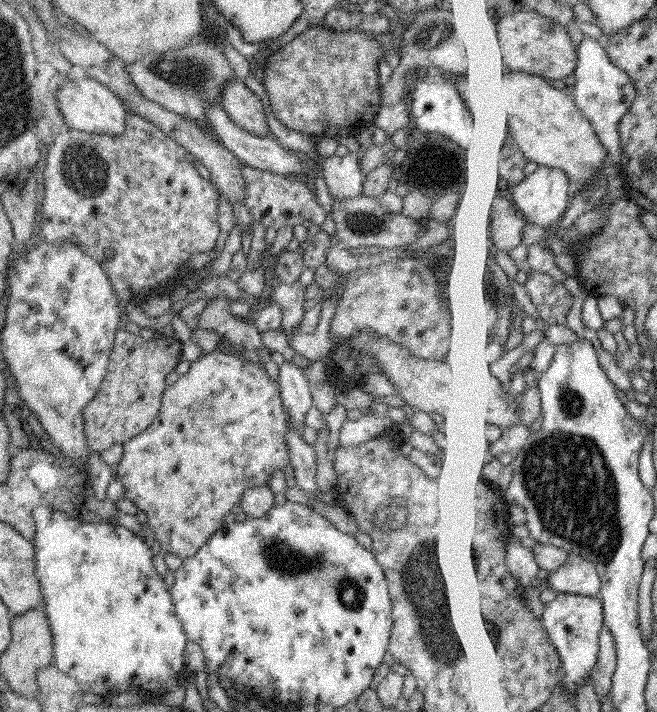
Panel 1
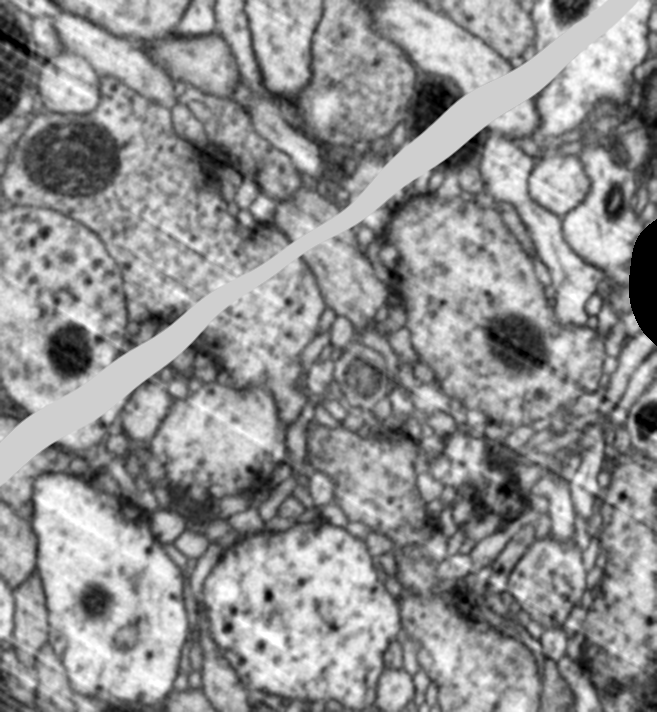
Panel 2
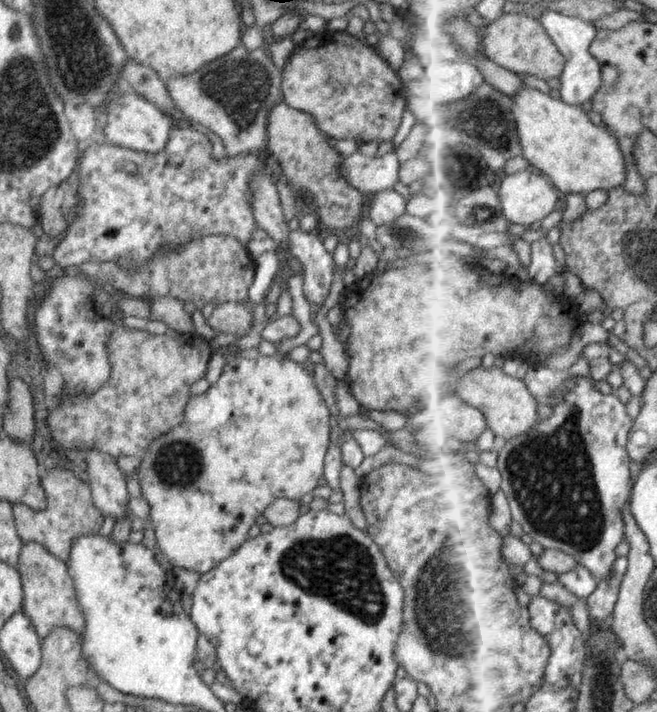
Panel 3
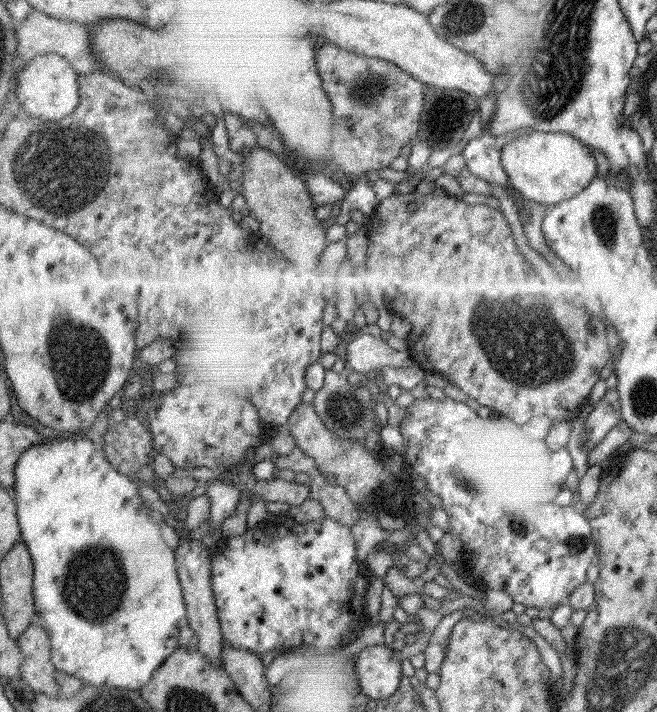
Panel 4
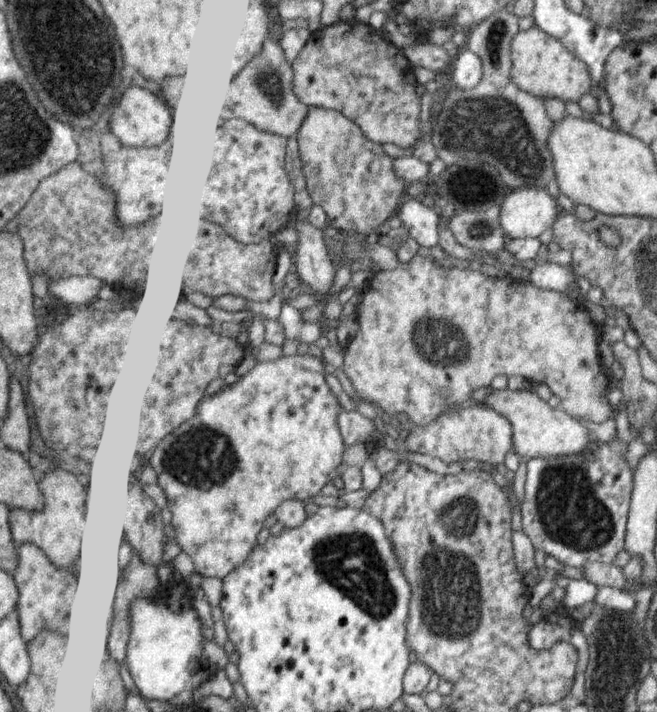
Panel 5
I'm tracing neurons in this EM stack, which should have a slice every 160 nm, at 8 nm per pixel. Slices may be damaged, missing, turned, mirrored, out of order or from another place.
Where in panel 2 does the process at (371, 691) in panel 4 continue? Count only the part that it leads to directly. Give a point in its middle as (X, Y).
(395, 690)

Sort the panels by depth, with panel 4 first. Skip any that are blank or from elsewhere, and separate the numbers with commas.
4, 2, 1, 3, 5

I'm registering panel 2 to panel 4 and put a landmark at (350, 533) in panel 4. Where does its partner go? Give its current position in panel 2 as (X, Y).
(355, 550)

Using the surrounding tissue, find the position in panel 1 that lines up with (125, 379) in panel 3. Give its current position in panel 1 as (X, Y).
(108, 372)

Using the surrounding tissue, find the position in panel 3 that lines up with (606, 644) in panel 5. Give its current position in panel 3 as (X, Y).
(594, 634)

